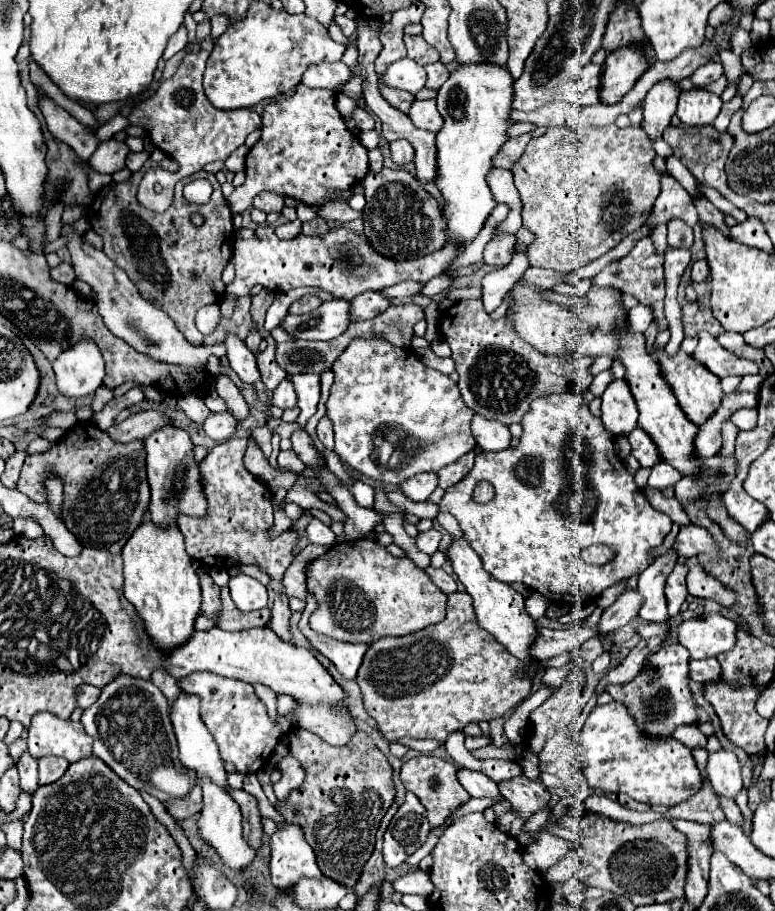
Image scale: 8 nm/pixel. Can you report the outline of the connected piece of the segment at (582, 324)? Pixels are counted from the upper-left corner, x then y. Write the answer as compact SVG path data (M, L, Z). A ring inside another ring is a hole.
M523 281L515 283L509 291L509 321L513 323L517 335L537 351L553 357L571 353L573 357L587 355L595 359L599 355L607 355L613 361L619 359L625 367L625 381L639 409L639 427L647 431L655 441L661 459L671 463L683 475L693 475L699 471L701 463L693 459L693 439L697 435L697 425L689 423L689 419L685 419L685 413L679 409L677 397L665 381L659 363L645 349L643 333L629 333L627 309L621 303L621 291L613 291L613 287L597 287L591 283L591 289L587 293L587 307L583 309L573 309L549 301L543 297L543 291L543 287L527 285Z

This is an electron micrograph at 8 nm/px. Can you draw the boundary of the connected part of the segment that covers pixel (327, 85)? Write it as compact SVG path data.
M321 63L321 65L311 65L305 75L303 75L303 85L311 89L329 89L335 93L343 93L345 85L349 83L351 71L345 63Z

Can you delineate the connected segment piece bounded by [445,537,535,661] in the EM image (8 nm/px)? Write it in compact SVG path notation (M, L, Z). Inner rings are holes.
M465 537L453 539L451 545L447 547L445 555L449 557L455 575L459 577L459 581L463 583L465 591L471 595L473 599L473 607L477 613L477 621L479 625L489 631L505 649L509 649L515 657L523 659L523 661L531 661L533 657L529 655L529 647L533 643L535 637L535 623L529 617L529 613L525 611L525 599L523 595L519 595L517 591L513 591L509 585L503 585L499 581L495 581L483 567L481 567L481 559L479 555L469 547L469 543L465 543Z

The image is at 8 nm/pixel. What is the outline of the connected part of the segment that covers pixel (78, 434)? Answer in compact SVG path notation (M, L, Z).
M79 421L47 453L27 455L19 478L21 493L29 495L35 503L45 501L43 477L49 467L53 467L65 481L63 523L77 537L77 541L83 547L101 547L113 555L121 553L127 539L141 525L149 505L143 441L131 441L125 445L115 443L91 421Z

